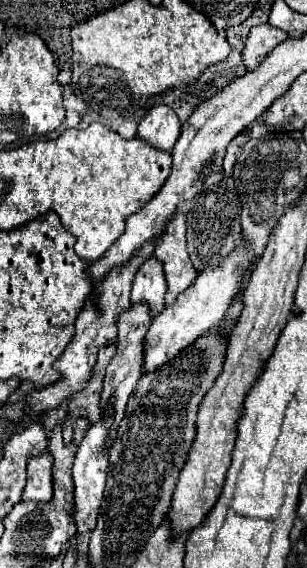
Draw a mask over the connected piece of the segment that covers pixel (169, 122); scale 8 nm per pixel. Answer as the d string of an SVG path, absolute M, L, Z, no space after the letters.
M155 104L139 122L137 136L159 150L171 150L179 138L181 122L177 114L163 104Z

